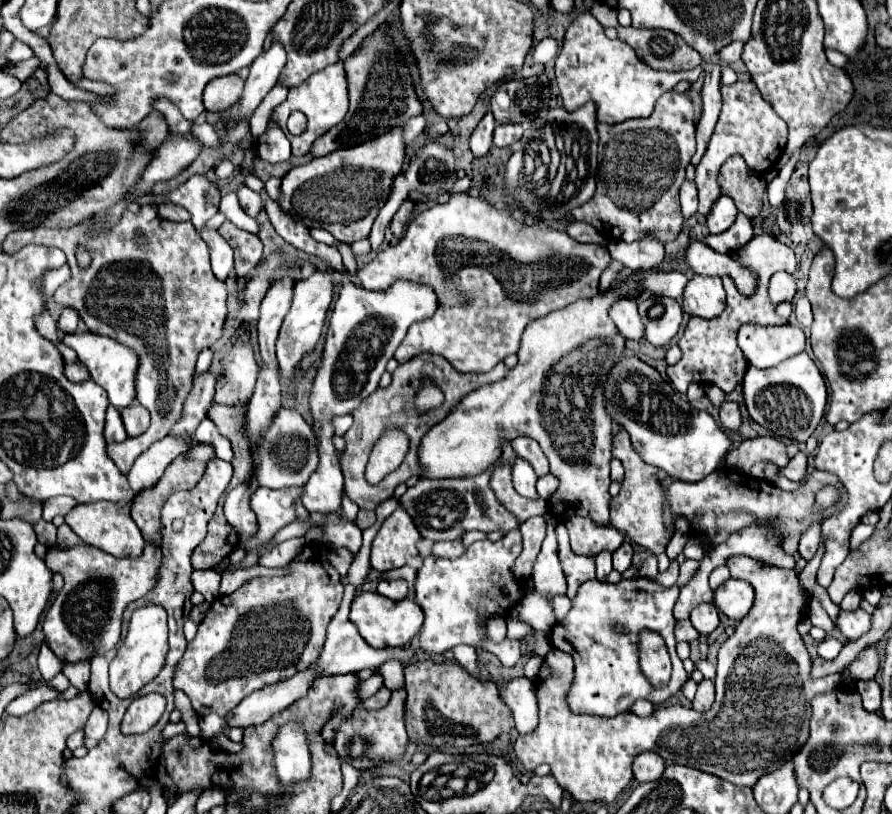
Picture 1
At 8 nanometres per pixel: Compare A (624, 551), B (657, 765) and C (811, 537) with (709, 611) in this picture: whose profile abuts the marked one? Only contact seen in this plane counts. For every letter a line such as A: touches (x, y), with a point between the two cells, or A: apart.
A: apart
B: apart
C: apart

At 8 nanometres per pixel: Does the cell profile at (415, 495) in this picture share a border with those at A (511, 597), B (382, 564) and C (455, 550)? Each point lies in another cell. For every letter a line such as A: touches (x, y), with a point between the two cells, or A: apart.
A: touches (512, 529)
B: touches (412, 520)
C: touches (448, 540)

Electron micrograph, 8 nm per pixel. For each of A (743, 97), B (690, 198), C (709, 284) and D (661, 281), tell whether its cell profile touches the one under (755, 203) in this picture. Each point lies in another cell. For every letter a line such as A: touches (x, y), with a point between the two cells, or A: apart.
A: touches (744, 163)
B: apart
C: apart
D: apart

